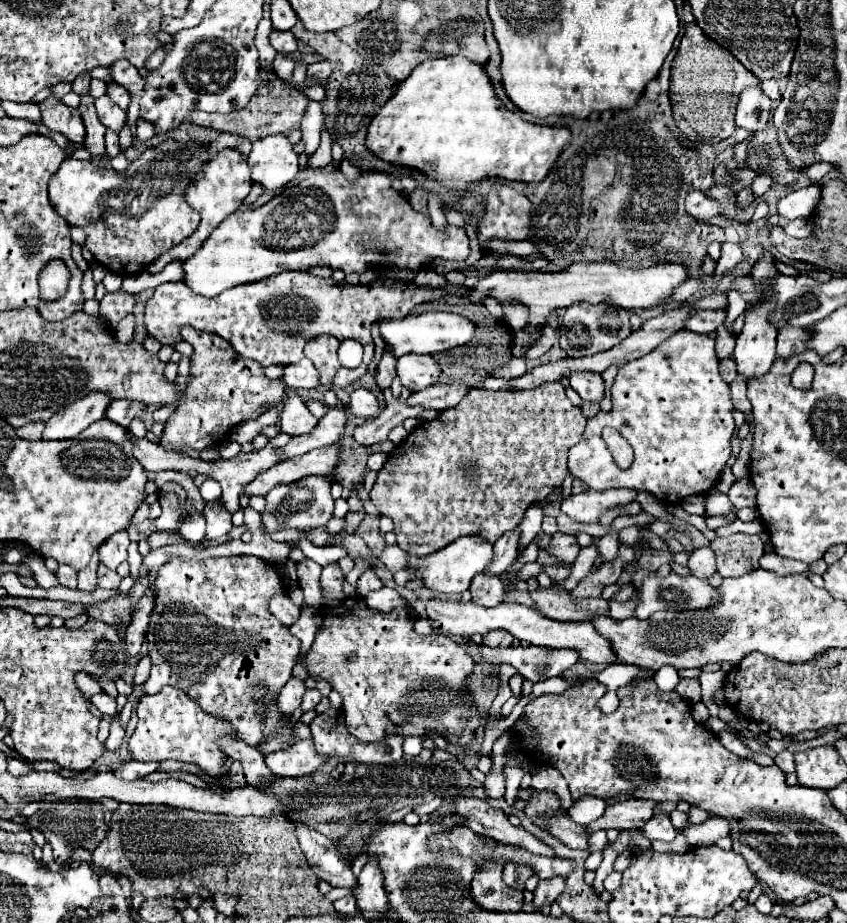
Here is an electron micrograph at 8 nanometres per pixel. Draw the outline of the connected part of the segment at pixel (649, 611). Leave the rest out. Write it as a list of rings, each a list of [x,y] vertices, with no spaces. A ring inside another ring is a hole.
[[[651,573],[649,577],[645,577],[643,585],[637,589],[639,595],[639,603],[635,607],[635,617],[637,619],[649,619],[655,611],[693,611],[693,609],[709,609],[713,605],[717,605],[719,593],[715,587],[709,585],[709,581],[705,579],[697,579],[693,575],[681,577],[675,573],[669,573],[667,577],[659,577],[657,573]]]

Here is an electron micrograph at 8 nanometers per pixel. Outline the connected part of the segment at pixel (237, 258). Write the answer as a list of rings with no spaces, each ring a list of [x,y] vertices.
[[[339,169],[317,171],[307,175],[299,185],[285,189],[281,195],[273,197],[269,203],[249,211],[235,211],[213,233],[201,243],[201,249],[183,263],[183,283],[203,297],[215,297],[225,289],[255,283],[275,273],[283,271],[307,271],[315,265],[329,265],[331,269],[341,269],[345,273],[365,273],[367,265],[395,263],[397,267],[419,271],[431,259],[451,259],[465,261],[469,255],[469,237],[463,229],[449,225],[443,233],[437,231],[429,217],[417,213],[405,197],[389,187],[389,175],[379,171],[361,173],[361,177],[351,183]]]

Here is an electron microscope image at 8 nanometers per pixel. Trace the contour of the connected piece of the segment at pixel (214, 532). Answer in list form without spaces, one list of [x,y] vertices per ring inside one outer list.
[[[209,507],[209,511],[203,511],[203,515],[207,519],[205,539],[217,539],[231,531],[231,513],[225,507],[221,511],[217,511],[217,507]]]

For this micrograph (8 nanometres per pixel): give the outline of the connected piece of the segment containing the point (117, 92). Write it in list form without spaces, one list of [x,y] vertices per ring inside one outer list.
[[[109,83],[109,85],[107,85],[107,95],[109,95],[123,111],[127,111],[127,105],[129,105],[131,95],[129,95],[129,91],[127,91],[125,87],[121,87],[119,83]]]

